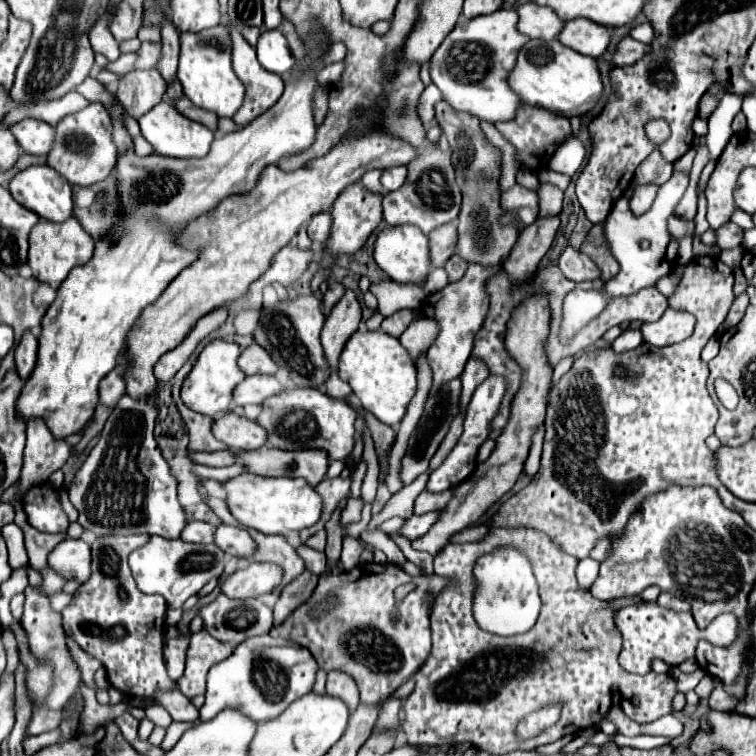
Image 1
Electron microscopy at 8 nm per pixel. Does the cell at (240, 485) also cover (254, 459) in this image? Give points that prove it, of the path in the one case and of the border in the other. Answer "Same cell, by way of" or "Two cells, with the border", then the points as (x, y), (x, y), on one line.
Two cells, with the border (246, 471), (264, 477), (301, 477), (307, 481), (309, 486), (315, 489)

